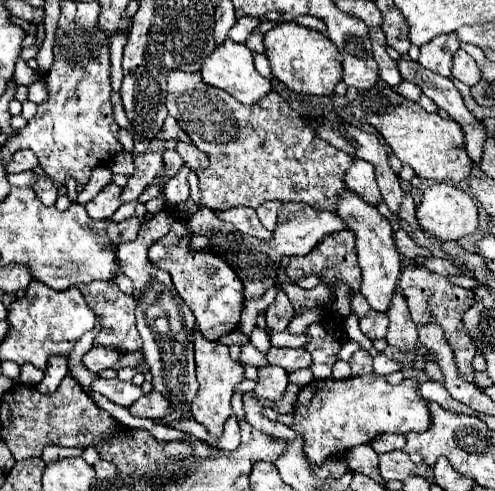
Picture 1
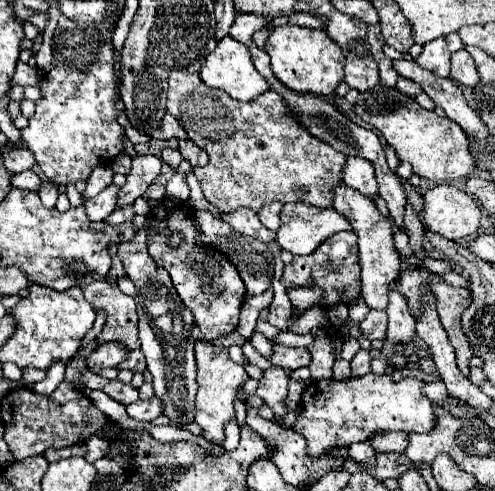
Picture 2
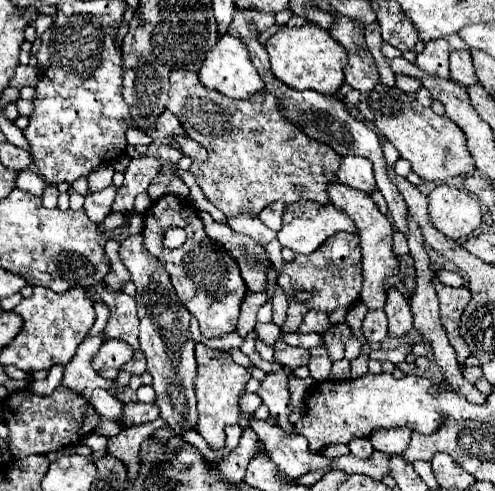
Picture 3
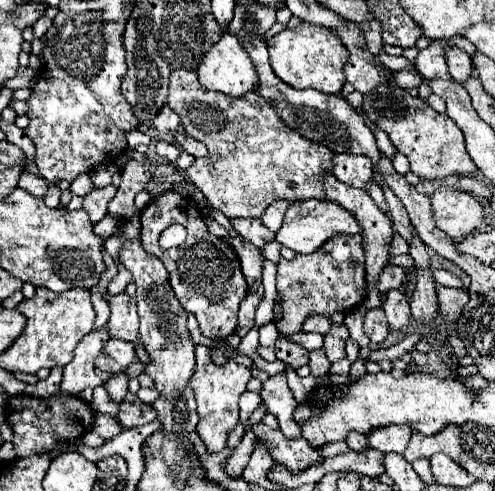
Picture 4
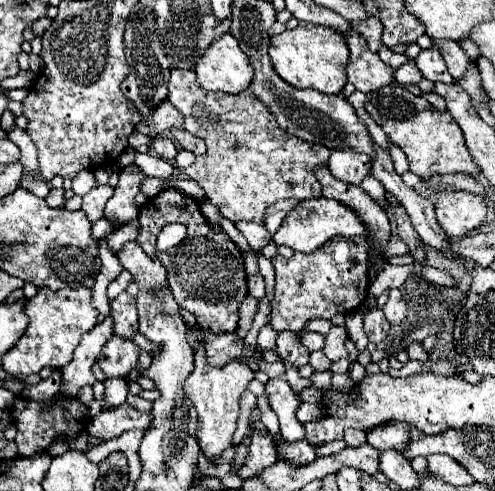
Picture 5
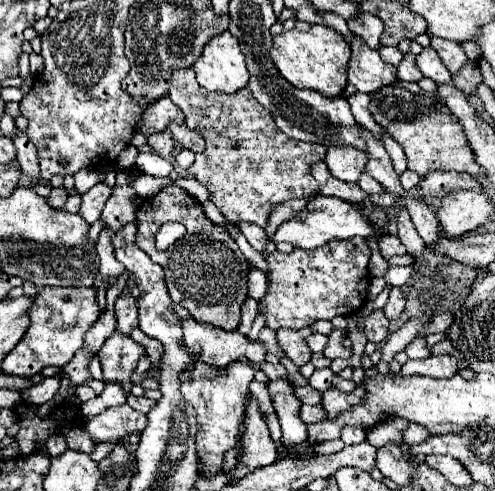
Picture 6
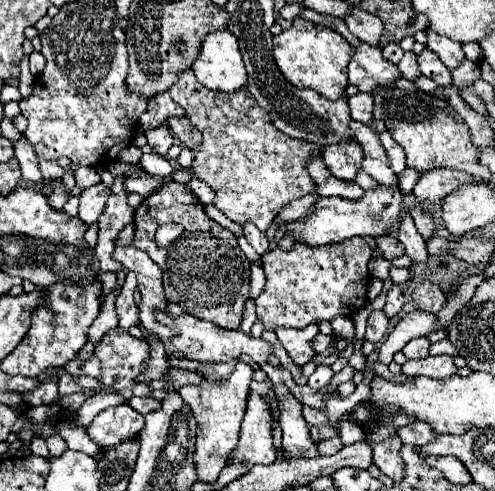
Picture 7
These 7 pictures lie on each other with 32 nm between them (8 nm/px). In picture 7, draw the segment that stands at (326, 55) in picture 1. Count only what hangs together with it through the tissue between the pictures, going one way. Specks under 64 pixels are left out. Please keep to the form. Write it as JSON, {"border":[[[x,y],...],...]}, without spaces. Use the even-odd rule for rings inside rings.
{"border":[[[294,18],[288,30],[274,36],[274,60],[288,82],[296,88],[312,88],[328,100],[338,100],[344,96],[348,86],[348,64],[352,60],[354,48],[332,28],[318,26],[304,18]]]}

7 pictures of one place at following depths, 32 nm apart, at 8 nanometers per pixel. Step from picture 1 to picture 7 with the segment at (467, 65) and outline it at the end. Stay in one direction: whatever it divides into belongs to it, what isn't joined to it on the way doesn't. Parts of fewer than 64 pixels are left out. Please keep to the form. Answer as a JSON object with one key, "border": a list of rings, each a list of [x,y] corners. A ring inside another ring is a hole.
{"border":[[[432,28],[426,30],[426,36],[428,36],[426,46],[428,46],[432,52],[436,52],[436,54],[440,56],[440,60],[442,60],[450,70],[454,70],[454,68],[466,58],[460,42],[448,40],[446,36],[440,36],[438,32],[432,32]]]}

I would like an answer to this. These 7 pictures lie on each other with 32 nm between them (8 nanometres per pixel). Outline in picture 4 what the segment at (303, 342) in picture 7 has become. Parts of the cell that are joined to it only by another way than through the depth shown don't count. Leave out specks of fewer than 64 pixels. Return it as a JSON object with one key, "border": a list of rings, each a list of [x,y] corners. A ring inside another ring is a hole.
{"border":[[[280,336],[276,340],[276,356],[278,360],[290,364],[292,368],[300,368],[308,364],[308,350],[302,348],[300,344],[288,340],[288,336]]]}

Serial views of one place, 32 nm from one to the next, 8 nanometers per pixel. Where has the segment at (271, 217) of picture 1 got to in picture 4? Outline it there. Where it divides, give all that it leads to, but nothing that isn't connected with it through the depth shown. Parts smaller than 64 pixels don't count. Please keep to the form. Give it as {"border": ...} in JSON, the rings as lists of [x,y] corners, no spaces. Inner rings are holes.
{"border":[[[280,200],[280,202],[276,202],[276,204],[270,204],[270,206],[266,208],[266,212],[262,214],[262,224],[264,224],[268,230],[278,232],[280,224],[282,224],[282,218],[284,218],[284,212],[290,208],[290,204],[292,204],[292,202],[288,202],[288,200]]]}

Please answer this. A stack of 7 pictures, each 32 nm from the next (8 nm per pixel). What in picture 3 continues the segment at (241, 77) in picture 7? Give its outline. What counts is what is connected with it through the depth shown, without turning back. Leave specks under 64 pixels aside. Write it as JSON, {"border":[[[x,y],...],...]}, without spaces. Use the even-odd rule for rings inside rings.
{"border":[[[224,34],[220,36],[218,44],[206,54],[204,58],[204,64],[200,66],[200,82],[210,88],[210,90],[218,90],[222,94],[226,94],[228,98],[242,98],[246,100],[248,96],[264,90],[264,82],[262,78],[258,76],[250,56],[248,56],[248,50],[244,48],[244,44],[240,40],[236,40],[234,36],[230,34]]]}

